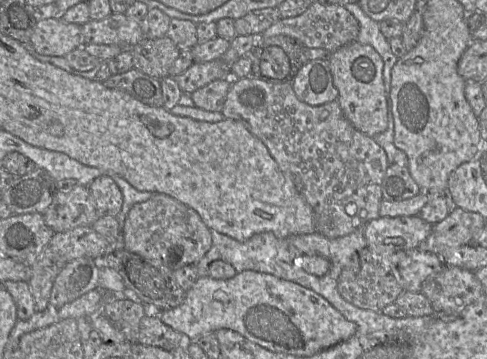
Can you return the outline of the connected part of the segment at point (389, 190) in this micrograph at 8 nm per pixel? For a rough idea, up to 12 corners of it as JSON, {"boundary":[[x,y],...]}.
{"boundary":[[391,164],[382,198],[410,199],[421,192],[407,166]]}

